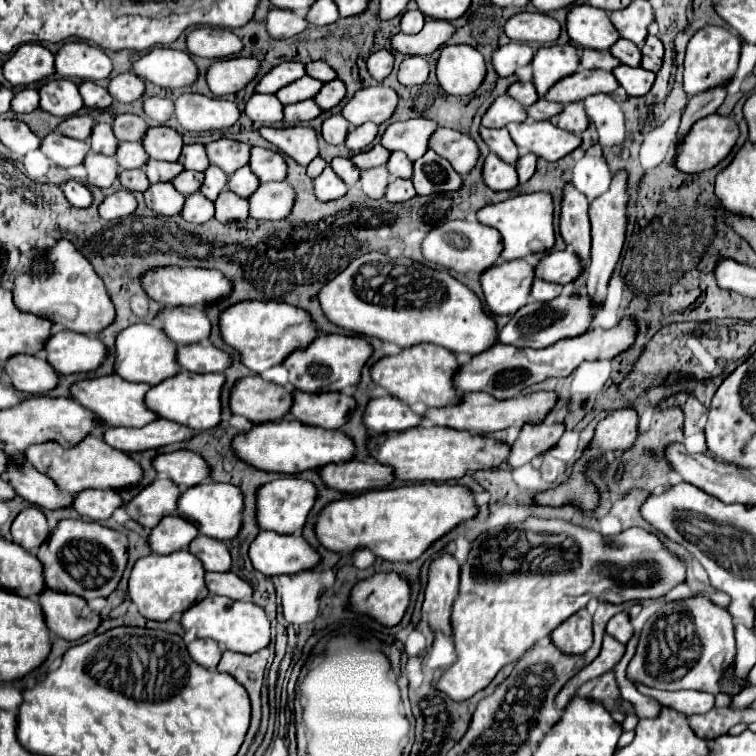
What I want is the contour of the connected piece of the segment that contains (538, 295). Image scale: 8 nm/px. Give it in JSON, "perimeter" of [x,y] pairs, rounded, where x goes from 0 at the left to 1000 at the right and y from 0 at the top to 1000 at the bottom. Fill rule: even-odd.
{"perimeter":[[[708,368],[705,381],[702,381],[702,394],[713,397],[713,399],[724,399],[724,397],[731,397],[734,392],[739,392],[742,386],[745,386],[745,378],[724,373],[718,368]]]}

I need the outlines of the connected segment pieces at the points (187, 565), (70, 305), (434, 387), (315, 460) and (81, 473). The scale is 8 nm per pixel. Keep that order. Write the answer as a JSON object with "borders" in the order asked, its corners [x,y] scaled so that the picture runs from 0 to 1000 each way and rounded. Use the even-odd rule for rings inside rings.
{"borders":[[[[237,728],[221,735],[197,733],[181,741],[171,765],[171,788],[184,812],[208,823],[221,823],[229,815],[239,815],[274,786],[276,780],[271,775],[271,751],[250,728]]],[[[86,315],[62,333],[41,331],[28,336],[17,394],[30,413],[57,418],[70,429],[83,429],[89,437],[110,442],[131,442],[152,423],[152,405],[139,386],[136,370],[126,365],[115,341]]],[[[552,455],[549,460],[536,460],[525,471],[509,471],[491,487],[491,500],[496,508],[507,511],[515,521],[525,524],[538,537],[560,534],[565,540],[586,540],[594,534],[607,534],[612,526],[599,508],[599,497],[607,489],[604,471],[591,460],[575,455]]],[[[369,556],[337,563],[332,571],[311,577],[311,593],[316,593],[316,603],[321,603],[327,614],[337,614],[337,619],[372,627],[393,627],[403,622],[427,619],[433,614],[462,611],[470,606],[470,585],[464,582],[464,577],[454,574],[451,569],[406,563],[393,556]]],[[[118,577],[118,582],[110,582],[99,593],[78,593],[78,587],[49,587],[41,590],[33,603],[52,624],[67,630],[73,640],[78,640],[81,651],[94,653],[104,653],[118,646],[163,648],[171,643],[181,643],[189,632],[189,619],[176,606],[171,606],[171,601],[147,593],[139,582],[126,577]]]]}

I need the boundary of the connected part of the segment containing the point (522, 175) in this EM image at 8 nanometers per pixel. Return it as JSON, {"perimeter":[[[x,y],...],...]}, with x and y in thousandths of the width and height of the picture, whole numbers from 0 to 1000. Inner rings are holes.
{"perimeter":[[[694,204],[694,206],[689,206],[689,209],[684,212],[681,222],[684,222],[684,230],[687,230],[687,241],[689,241],[689,243],[697,241],[697,238],[705,233],[708,220],[710,220],[710,206],[708,206],[708,204]]]}

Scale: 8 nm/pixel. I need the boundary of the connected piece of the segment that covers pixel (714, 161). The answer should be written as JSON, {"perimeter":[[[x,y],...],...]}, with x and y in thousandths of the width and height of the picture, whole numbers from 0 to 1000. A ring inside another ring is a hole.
{"perimeter":[[[940,151],[917,164],[909,185],[896,193],[896,222],[917,230],[946,222],[964,206],[978,185],[978,167],[970,156]]]}

